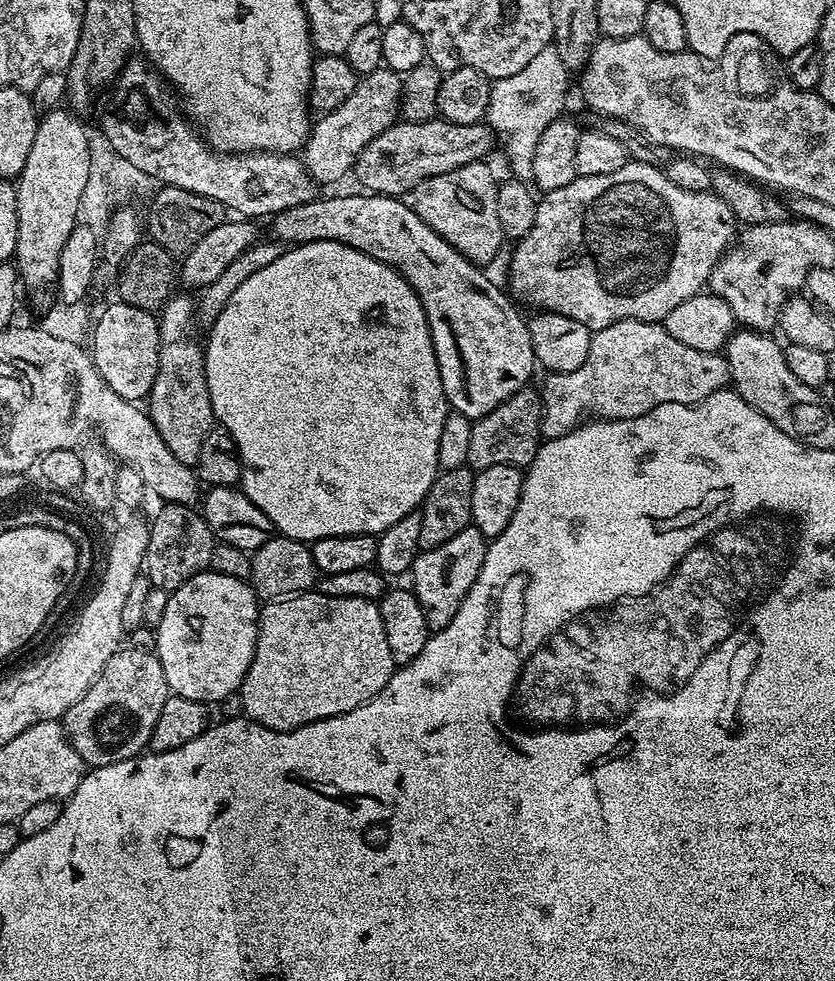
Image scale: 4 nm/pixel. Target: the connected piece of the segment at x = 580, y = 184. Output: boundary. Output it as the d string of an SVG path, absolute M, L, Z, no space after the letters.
M629 162L622 166L622 170L614 170L614 174L577 176L574 182L570 182L570 186L543 193L536 205L531 230L513 247L516 249L512 252L512 288L526 303L533 304L536 310L574 318L574 322L582 322L582 326L590 330L605 328L619 320L660 322L666 314L670 314L670 310L674 310L674 306L682 306L686 298L697 295L703 289L700 287L709 283L712 273L716 271L716 265L720 263L724 253L729 251L737 232L738 224L732 211L715 192L687 192L682 190L682 186L674 186L674 182L670 182L670 178L666 178L666 174L657 165Z

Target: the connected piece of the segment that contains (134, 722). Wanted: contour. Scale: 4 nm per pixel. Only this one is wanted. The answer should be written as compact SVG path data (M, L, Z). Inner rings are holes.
M121 647L82 698L62 717L64 734L89 769L133 760L149 747L154 722L169 698L166 674L155 652Z

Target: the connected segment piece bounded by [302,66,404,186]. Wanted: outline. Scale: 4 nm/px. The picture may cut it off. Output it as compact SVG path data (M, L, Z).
M387 66L367 73L357 83L354 94L350 94L350 98L342 102L342 106L323 113L319 117L321 120L311 125L308 138L302 145L303 171L324 186L331 180L346 175L347 172L349 175L361 150L370 142L374 142L374 138L378 138L378 134L385 132L391 124L397 123L402 112L403 90L404 81L401 73L393 72Z

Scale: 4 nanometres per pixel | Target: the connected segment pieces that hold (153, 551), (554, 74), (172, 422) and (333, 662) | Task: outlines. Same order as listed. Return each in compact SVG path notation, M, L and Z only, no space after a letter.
M165 503L161 508L164 509L150 520L142 572L151 587L171 594L211 565L212 552L218 541L195 507Z
M549 46L542 50L542 54L538 54L538 58L532 59L530 66L526 66L526 70L518 70L518 74L505 80L497 80L492 84L486 120L493 133L505 133L504 148L508 151L508 164L512 167L511 175L515 179L531 181L532 159L534 150L538 146L538 138L542 130L546 130L546 126L550 126L550 122L563 113L560 111L564 108L564 91L568 88L568 76L570 76L569 69L564 67L562 58L558 58L555 47Z
M179 294L173 295L159 313L160 369L150 393L150 401L152 400L150 415L158 434L162 434L162 442L166 442L166 446L170 446L170 454L174 454L174 458L178 458L178 462L189 466L195 466L198 462L198 454L202 454L202 442L206 442L206 434L211 432L214 427L212 403L204 373L204 348L188 341L188 323L194 318L197 319L197 316L197 301L191 300L188 296L179 296Z
M313 590L288 600L273 600L259 609L256 649L238 691L247 719L275 732L292 732L316 720L341 716L362 707L388 685L397 667L386 643L386 626L382 626L377 601L327 596Z

